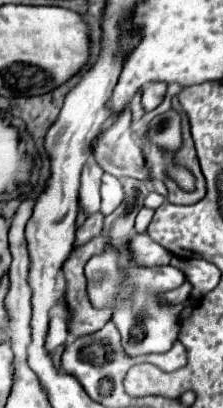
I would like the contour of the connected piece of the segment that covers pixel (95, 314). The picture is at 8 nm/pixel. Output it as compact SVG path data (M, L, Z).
M97 236L89 240L85 246L79 246L77 250L71 252L69 260L63 264L63 274L67 280L67 290L65 290L65 300L73 312L73 320L69 324L69 330L75 336L85 336L101 330L111 318L111 310L95 310L87 298L85 292L85 276L83 276L83 266L85 262L93 256L105 250L107 236Z

